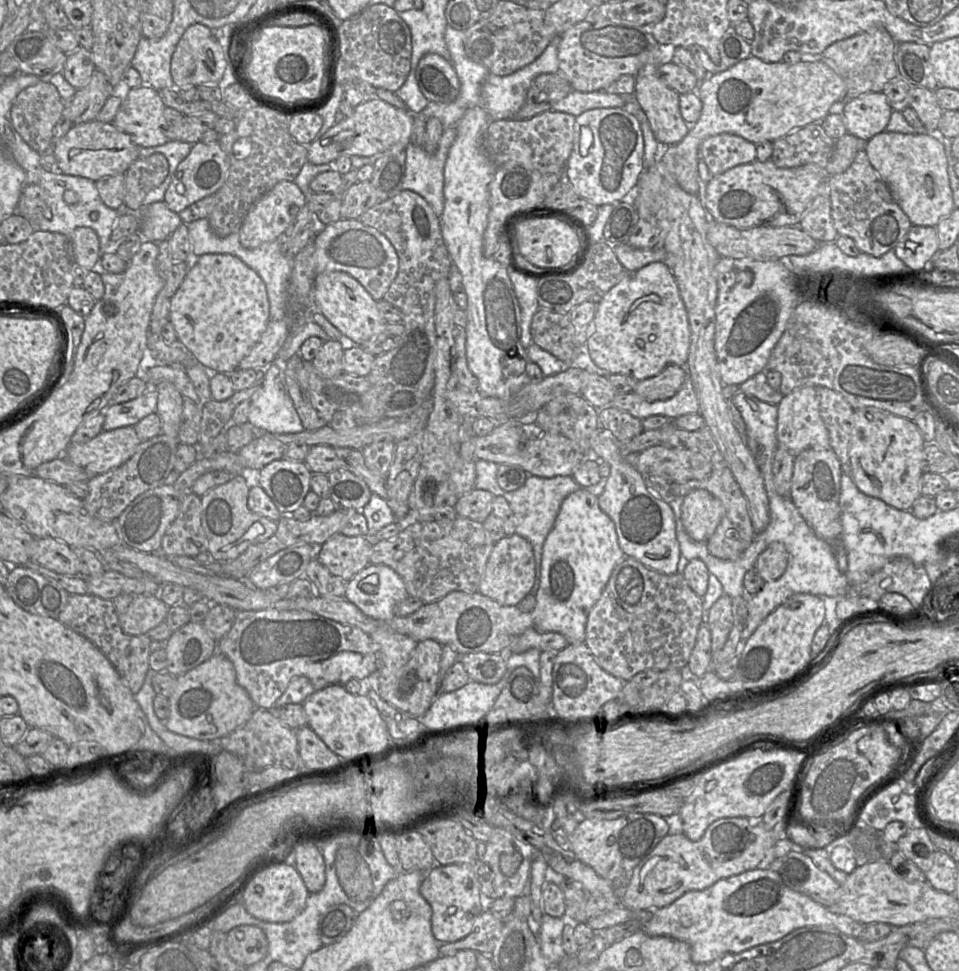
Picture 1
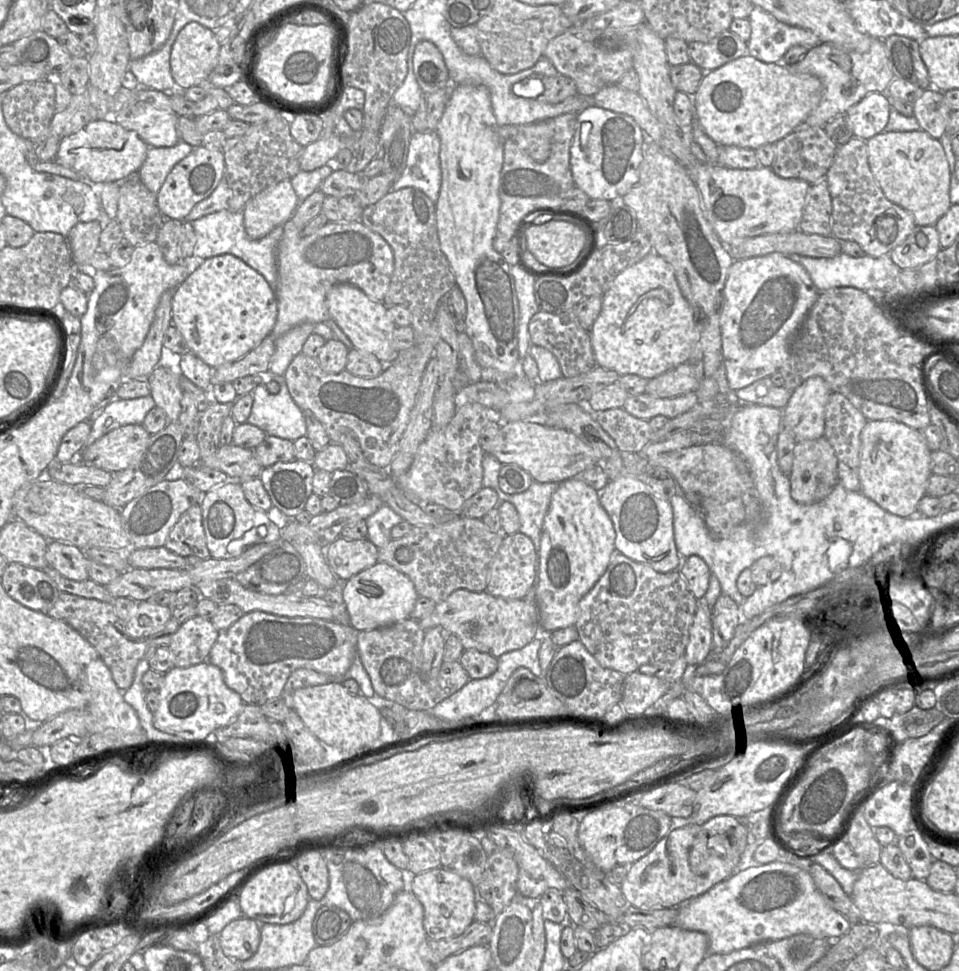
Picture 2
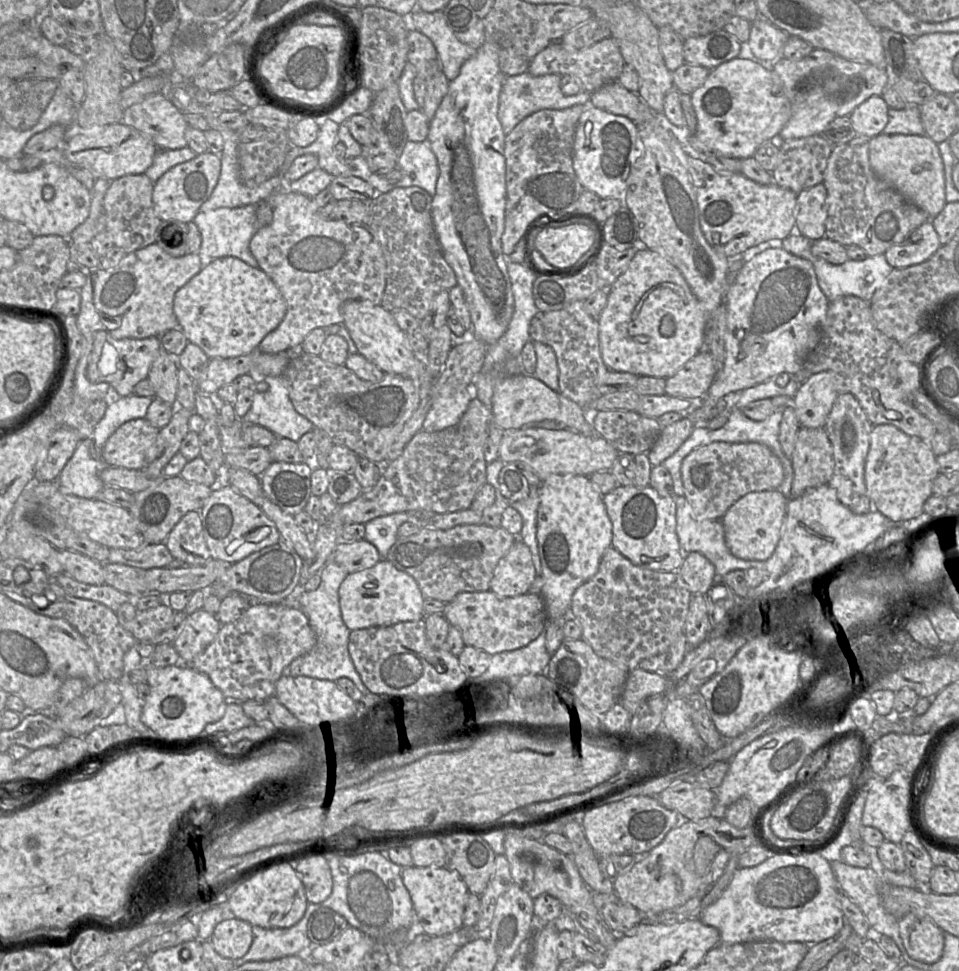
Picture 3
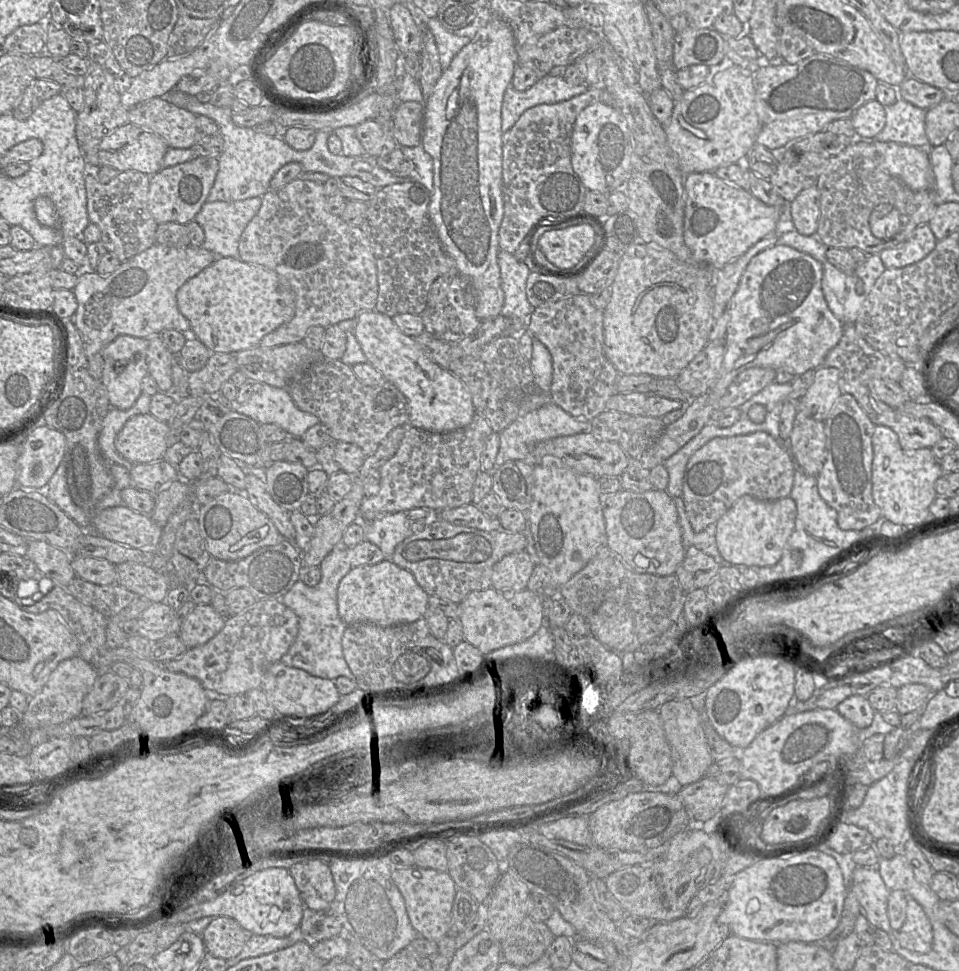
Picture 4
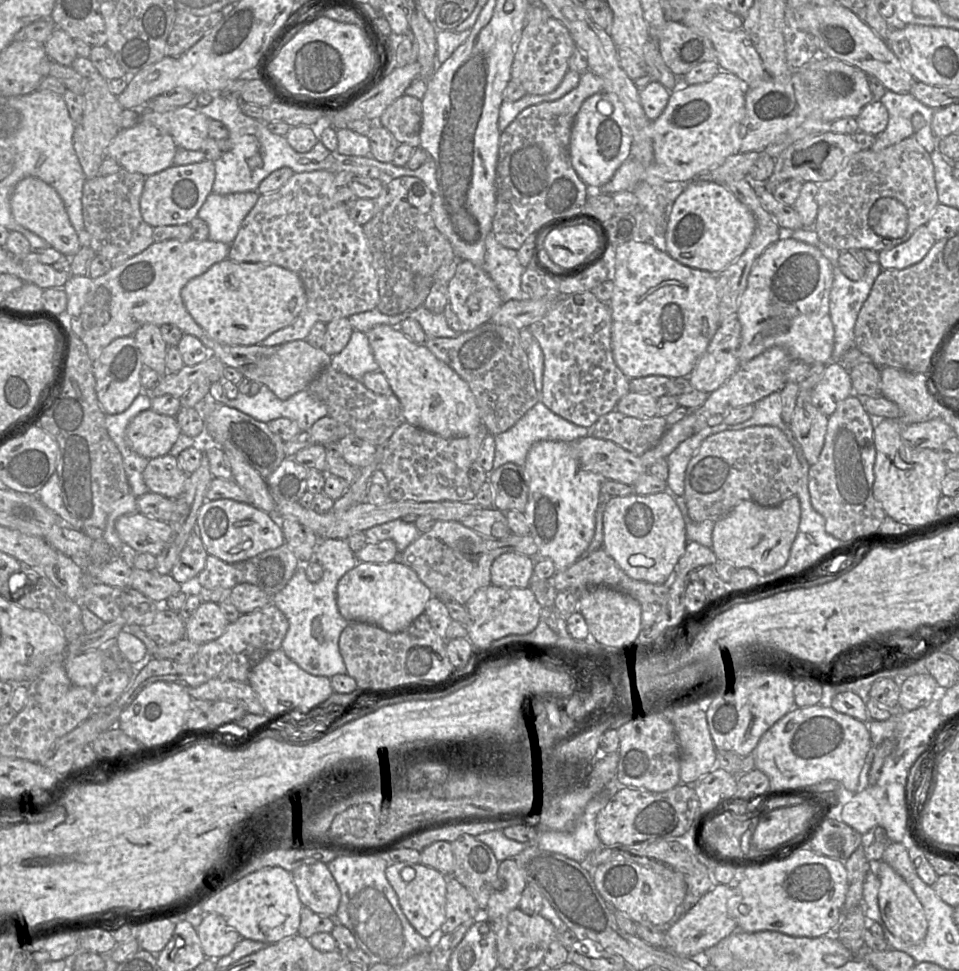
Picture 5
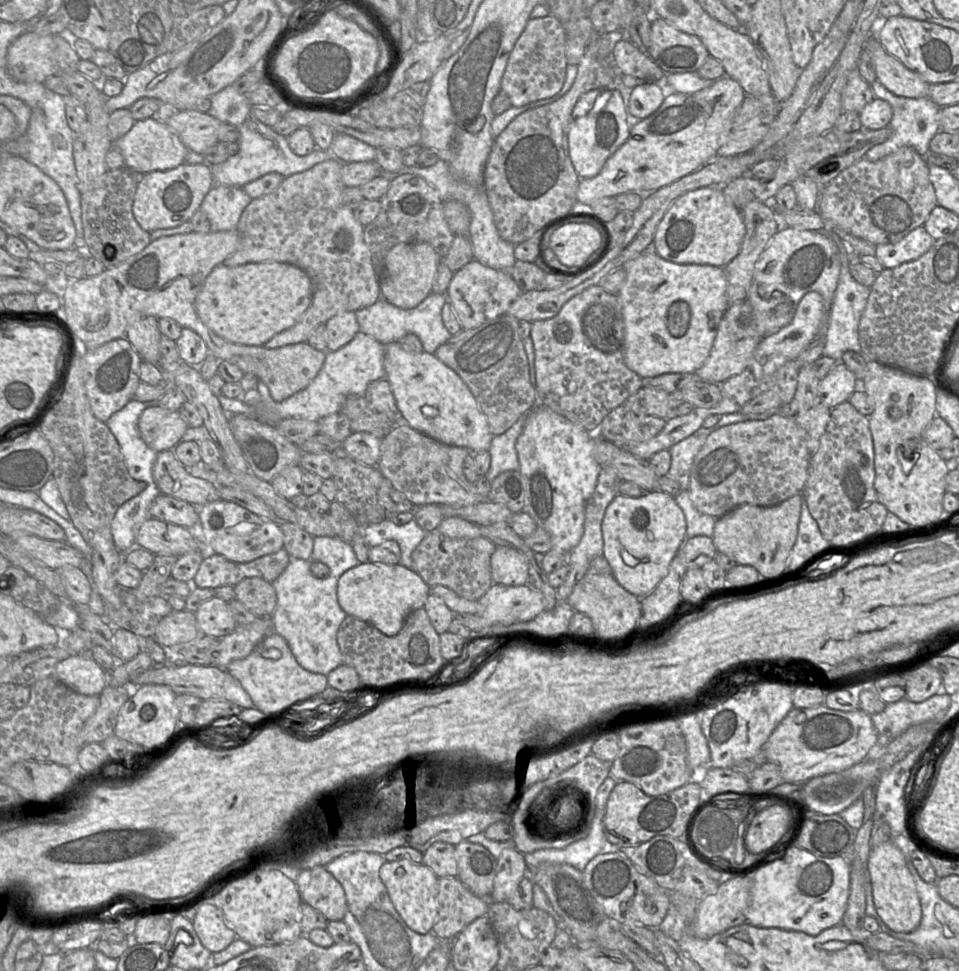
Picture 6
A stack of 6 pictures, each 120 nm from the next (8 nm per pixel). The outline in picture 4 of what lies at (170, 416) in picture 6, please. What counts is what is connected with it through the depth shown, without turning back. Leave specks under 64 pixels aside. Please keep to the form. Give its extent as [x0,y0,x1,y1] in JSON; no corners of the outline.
[115,413,177,464]

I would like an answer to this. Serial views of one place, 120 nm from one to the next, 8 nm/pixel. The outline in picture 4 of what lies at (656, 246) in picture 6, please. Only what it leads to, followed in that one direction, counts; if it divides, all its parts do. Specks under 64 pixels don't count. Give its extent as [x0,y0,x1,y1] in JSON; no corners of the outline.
[683,172,781,270]

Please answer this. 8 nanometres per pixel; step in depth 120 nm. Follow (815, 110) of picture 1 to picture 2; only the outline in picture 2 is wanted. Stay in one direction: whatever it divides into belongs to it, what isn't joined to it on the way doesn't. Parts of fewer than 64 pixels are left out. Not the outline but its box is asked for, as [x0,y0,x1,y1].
[692,54,823,150]

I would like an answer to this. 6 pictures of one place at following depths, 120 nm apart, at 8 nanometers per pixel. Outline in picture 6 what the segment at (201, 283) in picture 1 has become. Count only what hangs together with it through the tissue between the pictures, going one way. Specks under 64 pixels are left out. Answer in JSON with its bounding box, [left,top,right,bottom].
[195,262,313,346]

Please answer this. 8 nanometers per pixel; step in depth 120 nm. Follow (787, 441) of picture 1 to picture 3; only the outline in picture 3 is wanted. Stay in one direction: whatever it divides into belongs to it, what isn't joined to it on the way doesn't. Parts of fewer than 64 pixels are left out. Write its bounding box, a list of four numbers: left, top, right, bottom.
[791,371,838,428]

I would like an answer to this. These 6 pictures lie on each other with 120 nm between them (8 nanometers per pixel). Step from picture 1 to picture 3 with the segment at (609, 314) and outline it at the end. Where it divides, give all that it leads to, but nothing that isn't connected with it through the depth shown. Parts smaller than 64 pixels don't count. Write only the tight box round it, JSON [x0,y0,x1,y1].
[597,240,708,378]

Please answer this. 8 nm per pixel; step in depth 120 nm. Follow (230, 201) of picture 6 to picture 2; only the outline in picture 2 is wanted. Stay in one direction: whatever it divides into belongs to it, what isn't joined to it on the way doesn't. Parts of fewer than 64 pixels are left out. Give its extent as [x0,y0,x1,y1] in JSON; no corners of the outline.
[191,210,283,294]

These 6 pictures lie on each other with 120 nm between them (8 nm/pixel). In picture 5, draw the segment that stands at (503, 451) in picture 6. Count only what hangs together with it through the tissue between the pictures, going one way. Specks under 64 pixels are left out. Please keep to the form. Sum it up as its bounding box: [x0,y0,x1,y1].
[493,400,590,470]

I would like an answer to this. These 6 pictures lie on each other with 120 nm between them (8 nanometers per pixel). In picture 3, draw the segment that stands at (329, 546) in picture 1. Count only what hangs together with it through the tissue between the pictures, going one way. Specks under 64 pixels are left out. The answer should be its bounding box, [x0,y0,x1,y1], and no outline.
[331,539,381,574]

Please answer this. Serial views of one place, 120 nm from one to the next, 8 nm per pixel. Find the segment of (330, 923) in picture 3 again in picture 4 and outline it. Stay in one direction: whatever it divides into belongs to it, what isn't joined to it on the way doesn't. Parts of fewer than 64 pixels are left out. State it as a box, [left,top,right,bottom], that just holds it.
[299,907,345,946]

